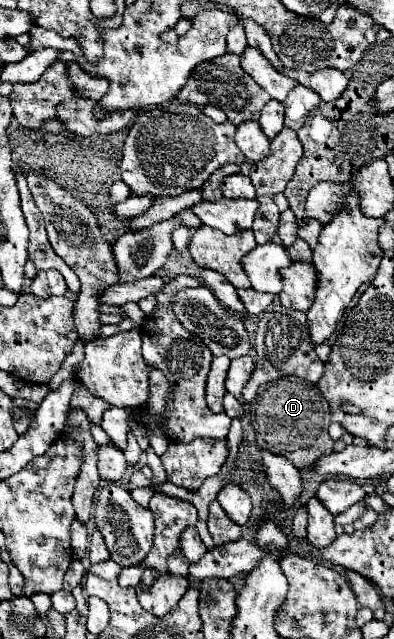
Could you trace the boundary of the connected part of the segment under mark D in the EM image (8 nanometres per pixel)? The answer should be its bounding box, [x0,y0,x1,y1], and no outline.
[249,380,333,470]

